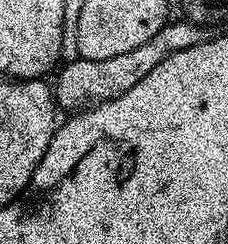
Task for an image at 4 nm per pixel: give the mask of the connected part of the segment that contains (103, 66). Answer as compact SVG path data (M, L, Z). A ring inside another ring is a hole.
M188 20L173 21L166 21L165 26L159 28L159 32L151 36L151 40L147 40L147 44L139 44L139 48L123 52L111 60L87 60L77 56L74 57L74 62L67 63L65 67L62 65L61 75L57 78L57 86L55 85L55 101L58 107L62 111L69 110L65 112L80 112L96 103L117 98L127 92L127 88L135 88L135 84L139 84L139 80L143 80L143 76L147 76L147 72L151 72L155 64L167 60L167 56L206 41L206 27L197 26Z

